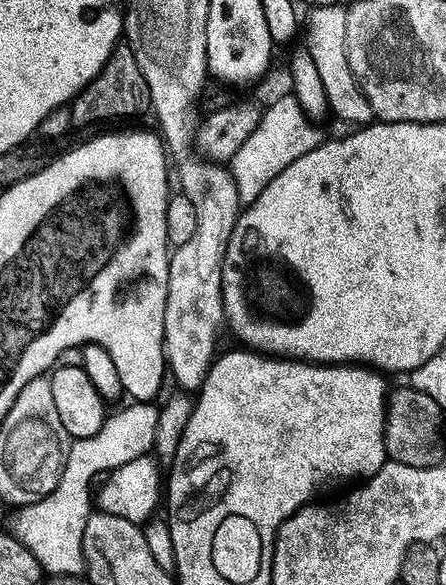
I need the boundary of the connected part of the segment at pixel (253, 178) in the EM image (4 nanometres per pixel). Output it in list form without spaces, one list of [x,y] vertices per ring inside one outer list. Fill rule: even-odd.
[[[292,93],[282,95],[269,108],[262,112],[262,119],[252,129],[252,137],[236,149],[236,153],[231,157],[228,164],[230,175],[236,185],[239,204],[249,205],[256,201],[256,197],[296,157],[304,157],[304,153],[312,153],[324,141],[324,134],[315,120],[310,119],[300,109],[296,97]]]

